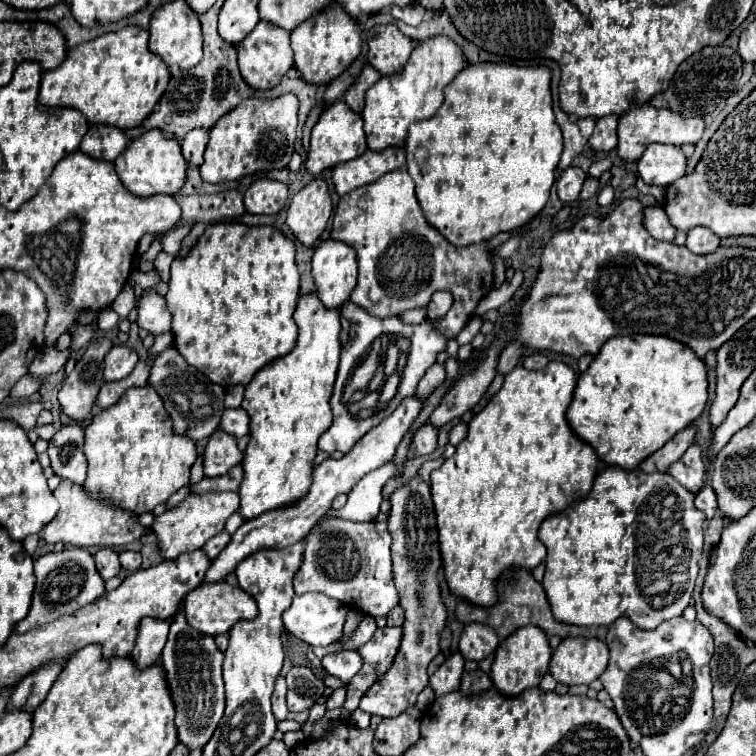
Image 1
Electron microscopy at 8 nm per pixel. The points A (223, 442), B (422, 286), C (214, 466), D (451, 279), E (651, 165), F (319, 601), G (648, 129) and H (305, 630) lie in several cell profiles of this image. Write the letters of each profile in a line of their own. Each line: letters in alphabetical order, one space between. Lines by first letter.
A C
B D
E
F H
G

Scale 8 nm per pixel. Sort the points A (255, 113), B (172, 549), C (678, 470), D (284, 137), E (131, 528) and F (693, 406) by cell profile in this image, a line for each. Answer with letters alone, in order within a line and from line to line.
A D
B
C
E
F

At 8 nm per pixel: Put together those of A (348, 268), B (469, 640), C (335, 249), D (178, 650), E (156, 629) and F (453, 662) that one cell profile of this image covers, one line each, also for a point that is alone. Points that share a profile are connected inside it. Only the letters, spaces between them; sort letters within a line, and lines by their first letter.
A C
B
D
E
F

